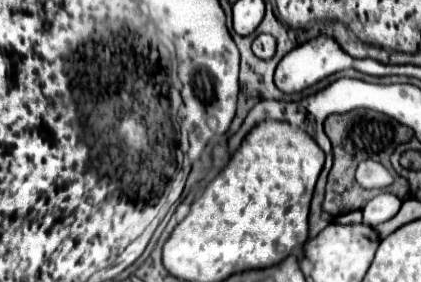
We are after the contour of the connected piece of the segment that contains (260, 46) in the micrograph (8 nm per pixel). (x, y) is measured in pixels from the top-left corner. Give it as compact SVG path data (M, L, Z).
M258 35L252 43L252 51L260 59L272 59L274 49L276 49L276 43L274 43L272 35Z

